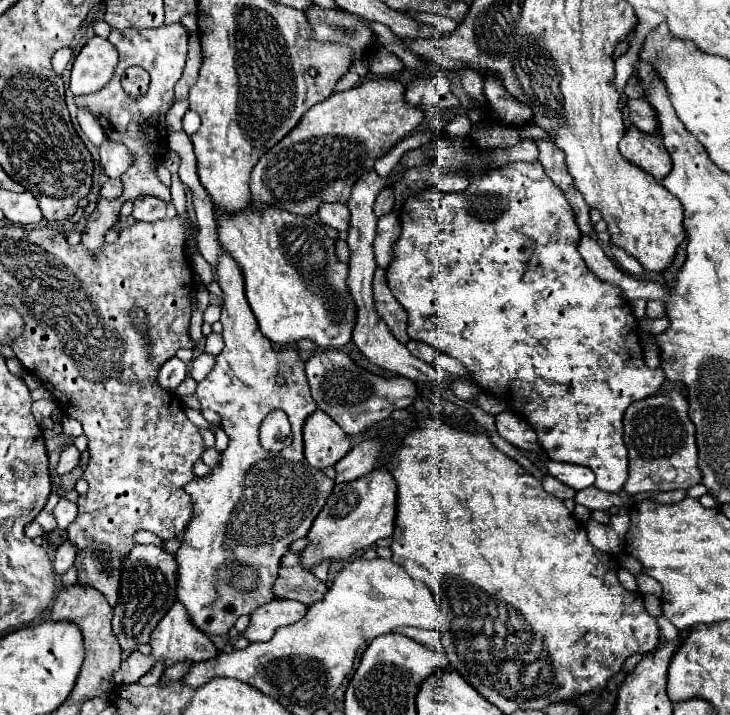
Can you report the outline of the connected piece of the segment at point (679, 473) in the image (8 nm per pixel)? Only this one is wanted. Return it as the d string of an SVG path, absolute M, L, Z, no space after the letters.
M679 388L671 392L655 394L645 400L633 402L623 418L625 424L625 446L629 452L629 476L623 486L627 494L637 492L667 492L667 490L687 490L687 486L695 486L701 482L701 474L697 470L697 446L695 446L695 426L687 414L687 400Z

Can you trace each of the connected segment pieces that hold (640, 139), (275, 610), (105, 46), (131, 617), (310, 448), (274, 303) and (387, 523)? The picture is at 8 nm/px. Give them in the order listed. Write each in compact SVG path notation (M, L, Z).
M631 126L625 132L625 136L621 138L619 150L629 162L641 166L649 174L653 174L657 180L663 180L673 166L671 156L667 152L661 136L645 134L635 126Z
M271 600L269 604L259 606L251 614L251 622L243 636L249 642L267 642L275 634L279 626L289 626L299 622L307 612L307 606L297 602L297 600Z
M93 36L81 48L73 62L69 90L73 94L99 92L111 78L117 66L117 50L109 40Z
M135 546L125 560L125 570L121 576L121 602L115 606L113 634L123 652L131 654L137 646L147 644L153 628L169 612L177 600L177 562L175 556L161 550L159 546Z
M315 410L305 420L303 442L305 460L317 470L335 466L351 448L349 436L323 410Z
M249 208L239 214L221 214L215 210L219 244L229 252L245 274L245 292L265 338L279 346L291 346L301 338L313 340L323 350L337 350L351 342L351 332L357 320L357 306L347 288L349 266L337 260L335 242L327 236L325 228L313 218L297 216L279 208Z
M377 468L347 484L335 484L327 504L307 532L309 546L299 552L299 566L311 570L321 562L341 562L351 554L373 546L377 540L389 538L395 528L395 498L395 480L387 468Z

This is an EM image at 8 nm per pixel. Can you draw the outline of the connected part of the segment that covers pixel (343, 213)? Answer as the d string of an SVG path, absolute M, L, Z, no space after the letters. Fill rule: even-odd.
M325 204L319 210L319 220L333 230L349 230L349 208L341 204Z

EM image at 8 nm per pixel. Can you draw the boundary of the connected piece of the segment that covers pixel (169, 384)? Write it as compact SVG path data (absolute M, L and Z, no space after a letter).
M173 356L171 360L167 360L161 370L159 370L159 384L169 390L175 392L175 388L183 382L183 378L187 376L187 364L181 362L177 356Z

